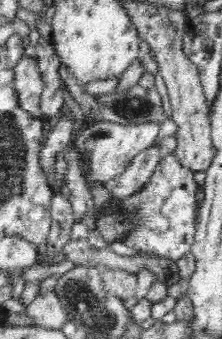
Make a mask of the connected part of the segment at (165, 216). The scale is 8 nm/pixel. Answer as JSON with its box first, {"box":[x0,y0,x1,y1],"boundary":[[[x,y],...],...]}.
{"box":[120,154,198,262],"boundary":[[[168,154],[164,161],[159,161],[158,170],[152,181],[144,189],[140,189],[134,197],[120,203],[122,208],[130,208],[140,218],[140,229],[128,239],[126,245],[137,251],[158,253],[158,256],[174,262],[190,252],[197,225],[196,189],[198,185],[194,181],[194,174],[182,169],[172,154]]]}

